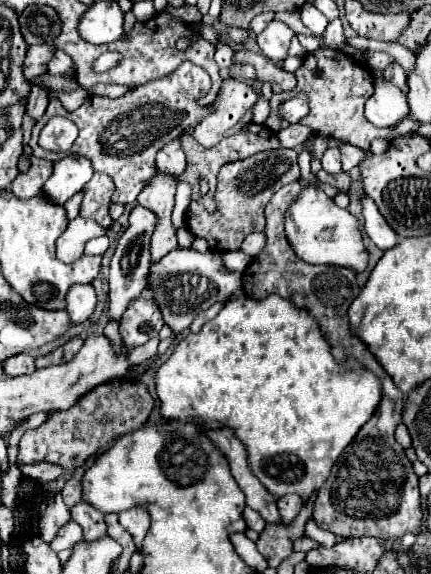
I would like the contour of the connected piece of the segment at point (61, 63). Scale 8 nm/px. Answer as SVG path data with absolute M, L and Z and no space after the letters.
M57 52L57 56L49 64L49 74L61 76L75 76L75 62L65 52Z

